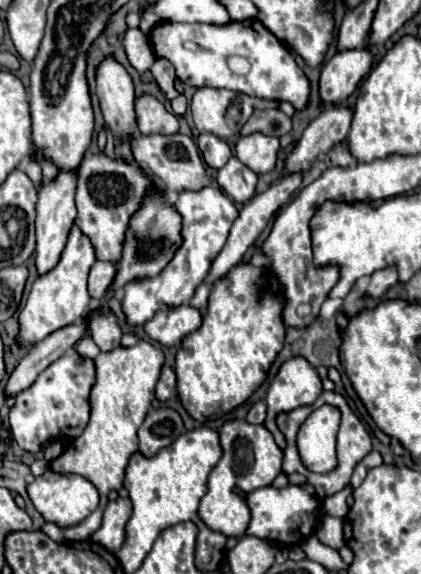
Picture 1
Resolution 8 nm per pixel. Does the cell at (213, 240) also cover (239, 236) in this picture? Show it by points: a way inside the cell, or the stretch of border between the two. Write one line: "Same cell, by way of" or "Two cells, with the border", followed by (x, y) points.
Two cells, with the border (189, 304), (196, 288), (199, 287), (208, 275), (212, 260), (214, 260), (224, 247), (224, 244), (226, 244), (232, 224), (238, 217), (239, 208)

